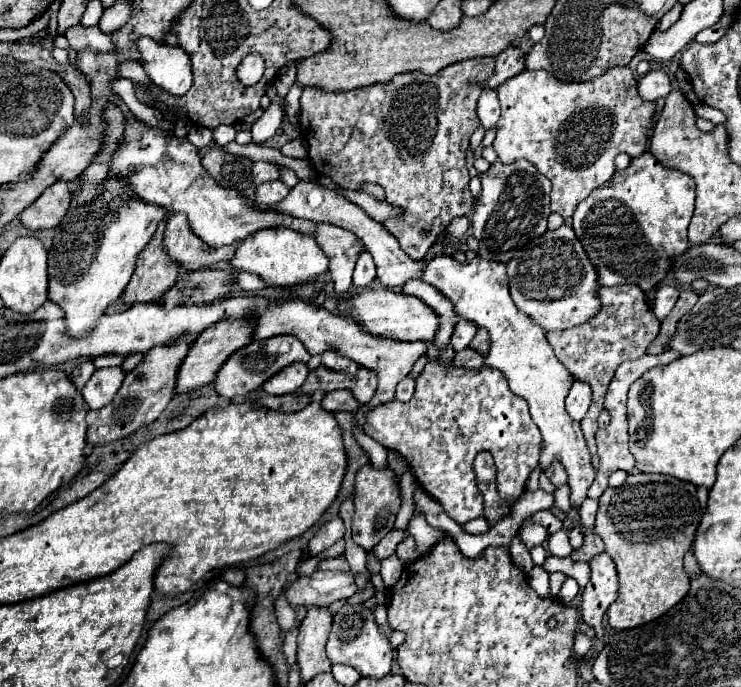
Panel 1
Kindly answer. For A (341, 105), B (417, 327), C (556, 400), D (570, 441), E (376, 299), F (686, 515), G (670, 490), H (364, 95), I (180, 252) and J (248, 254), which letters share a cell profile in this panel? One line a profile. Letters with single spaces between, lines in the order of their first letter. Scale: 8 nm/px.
A H
B E
C D
F G
I
J

